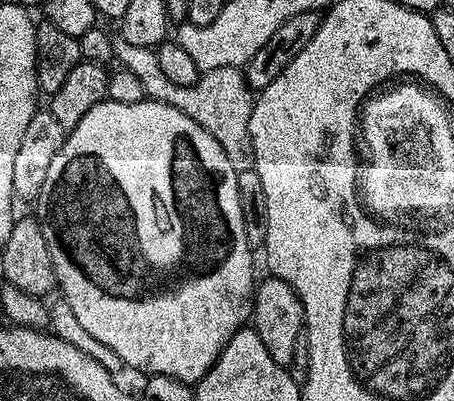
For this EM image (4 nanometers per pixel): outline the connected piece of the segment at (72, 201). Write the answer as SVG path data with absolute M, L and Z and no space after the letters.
M105 100L90 108L82 120L78 122L77 126L67 131L62 148L58 152L58 156L54 156L54 160L50 163L50 172L46 176L46 184L42 184L42 192L38 199L38 207L39 206L40 214L38 213L38 221L42 232L45 234L46 245L50 250L50 260L53 261L53 270L56 273L59 292L61 290L61 292L64 293L64 298L68 301L68 306L72 309L72 314L76 317L77 324L80 325L94 341L101 342L108 350L113 350L126 365L133 366L136 370L145 370L145 375L148 376L161 374L162 376L177 378L179 382L195 384L206 376L206 372L211 366L216 365L216 362L220 359L220 353L224 351L228 341L231 340L239 330L245 329L246 323L251 319L252 300L254 291L258 285L258 277L256 278L256 270L252 267L254 251L251 244L246 240L246 224L242 218L242 200L238 196L238 171L234 168L234 164L230 164L230 160L226 160L226 152L222 152L222 144L218 144L218 140L214 140L214 136L210 136L210 132L206 132L206 128L202 128L194 120L190 120L190 116L186 116L178 108L167 106L164 102L154 102L151 100L132 104L116 103Z

